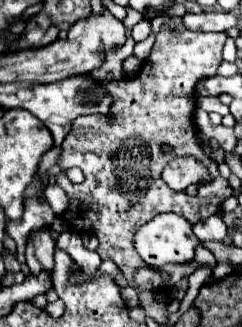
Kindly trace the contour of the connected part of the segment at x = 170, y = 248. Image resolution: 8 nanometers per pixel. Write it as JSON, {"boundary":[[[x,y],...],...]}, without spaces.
{"boundary":[[[157,214],[143,224],[133,238],[137,254],[149,266],[191,260],[197,244],[199,240],[195,240],[191,224],[179,214]]]}

